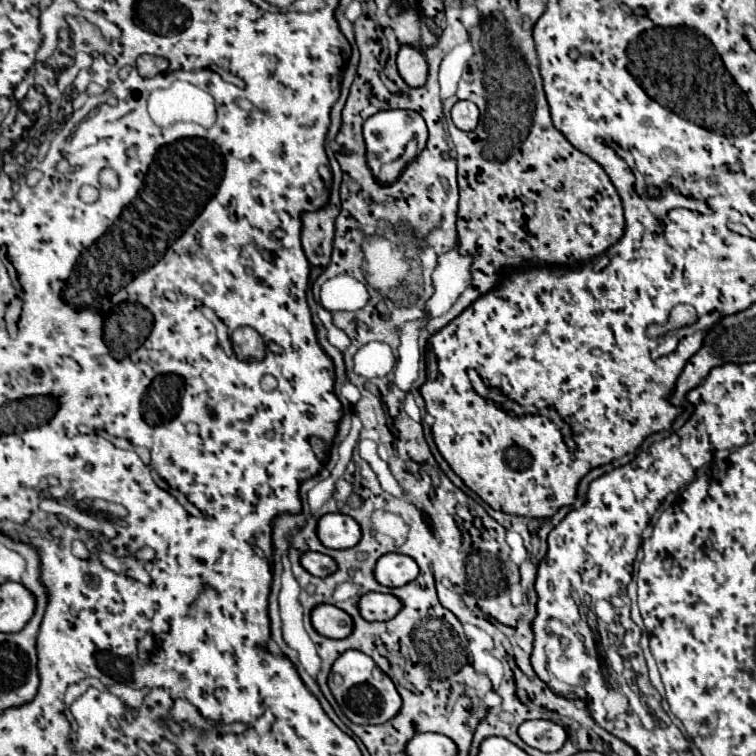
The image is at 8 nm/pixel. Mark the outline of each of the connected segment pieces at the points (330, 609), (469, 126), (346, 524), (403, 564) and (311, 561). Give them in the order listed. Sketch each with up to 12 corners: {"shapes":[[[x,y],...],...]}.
{"shapes":[[[333,604],[311,610],[311,624],[327,638],[347,638],[351,616]],[[457,102],[451,118],[459,130],[473,130],[479,110],[473,102]],[[345,514],[317,522],[323,546],[345,550],[359,542],[359,524]],[[385,554],[373,574],[397,588],[415,580],[419,568],[405,554]],[[305,552],[299,562],[313,576],[335,572],[335,560]]]}

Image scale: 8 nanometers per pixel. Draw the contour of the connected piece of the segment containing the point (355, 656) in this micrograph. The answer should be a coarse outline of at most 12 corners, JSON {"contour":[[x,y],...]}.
{"contour":[[347,650],[327,684],[353,724],[401,710],[395,684],[367,654]]}

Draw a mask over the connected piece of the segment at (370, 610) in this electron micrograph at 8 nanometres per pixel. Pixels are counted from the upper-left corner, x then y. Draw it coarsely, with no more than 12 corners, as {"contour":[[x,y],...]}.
{"contour":[[393,594],[359,598],[365,620],[391,620],[401,604]]}

